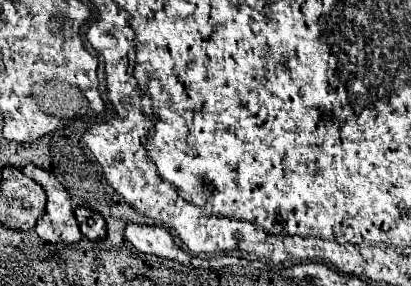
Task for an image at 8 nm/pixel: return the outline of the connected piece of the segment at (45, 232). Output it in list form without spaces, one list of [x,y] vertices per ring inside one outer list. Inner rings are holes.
[[[26,165],[22,167],[22,173],[40,183],[46,191],[48,203],[46,203],[46,213],[38,219],[36,223],[36,233],[50,243],[78,243],[82,239],[82,233],[78,229],[74,209],[70,203],[70,195],[66,189],[60,185],[54,173],[40,169],[36,165]]]

